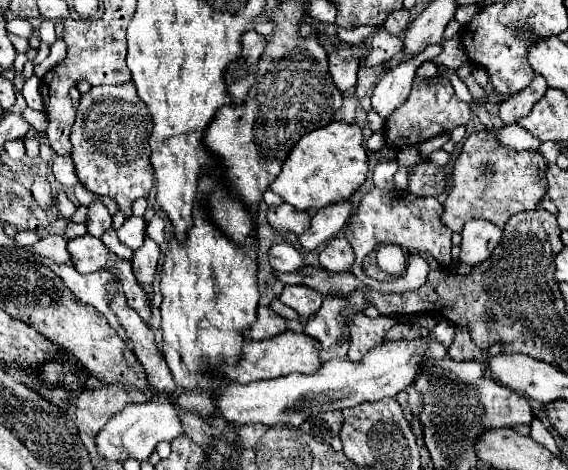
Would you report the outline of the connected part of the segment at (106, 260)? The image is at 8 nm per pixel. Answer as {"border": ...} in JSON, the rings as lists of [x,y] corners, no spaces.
{"border":[[[89,233],[83,237],[71,239],[67,249],[73,259],[71,263],[79,273],[91,273],[97,269],[107,269],[115,273],[115,277],[119,277],[121,281],[129,307],[135,309],[143,317],[143,321],[151,317],[151,313],[147,313],[147,301],[143,301],[143,293],[139,293],[139,285],[131,271],[131,261],[117,257],[103,245],[101,239],[95,239]]]}

